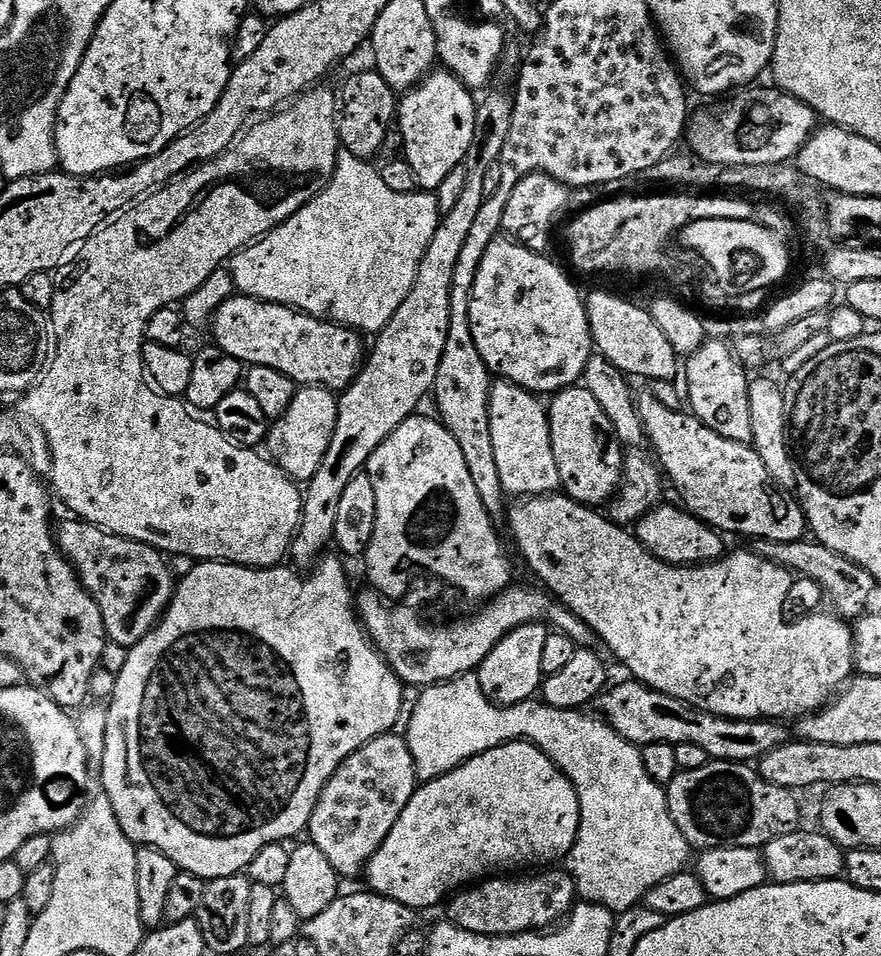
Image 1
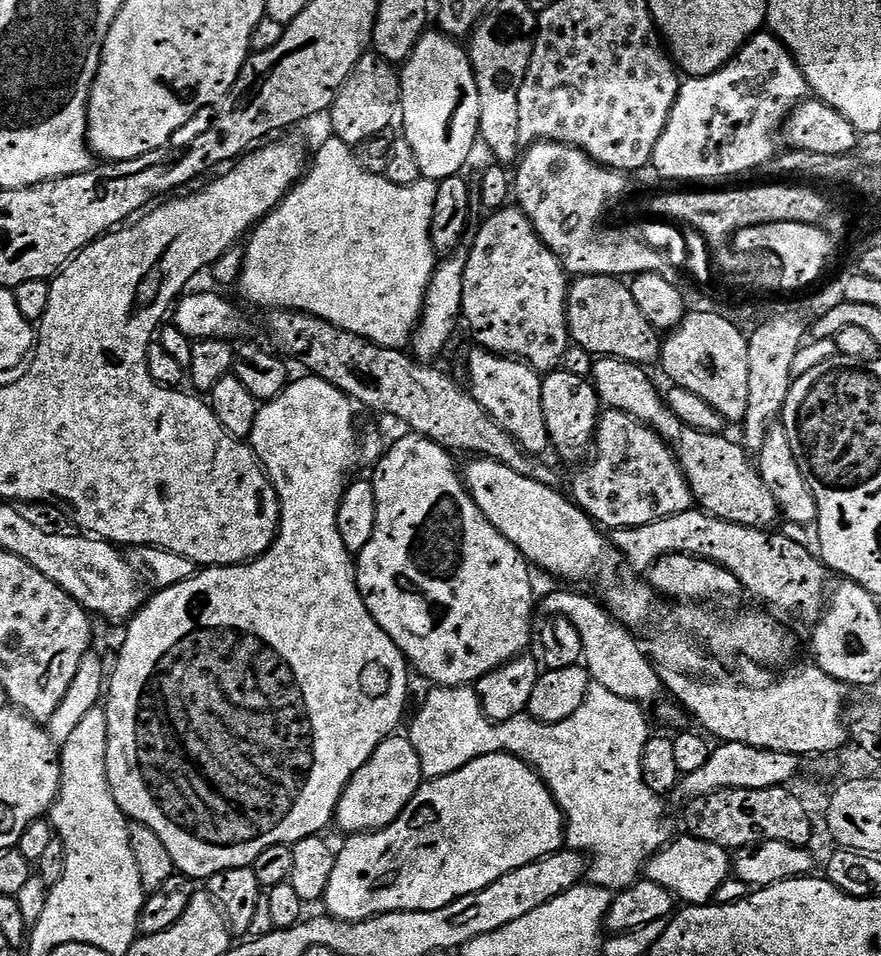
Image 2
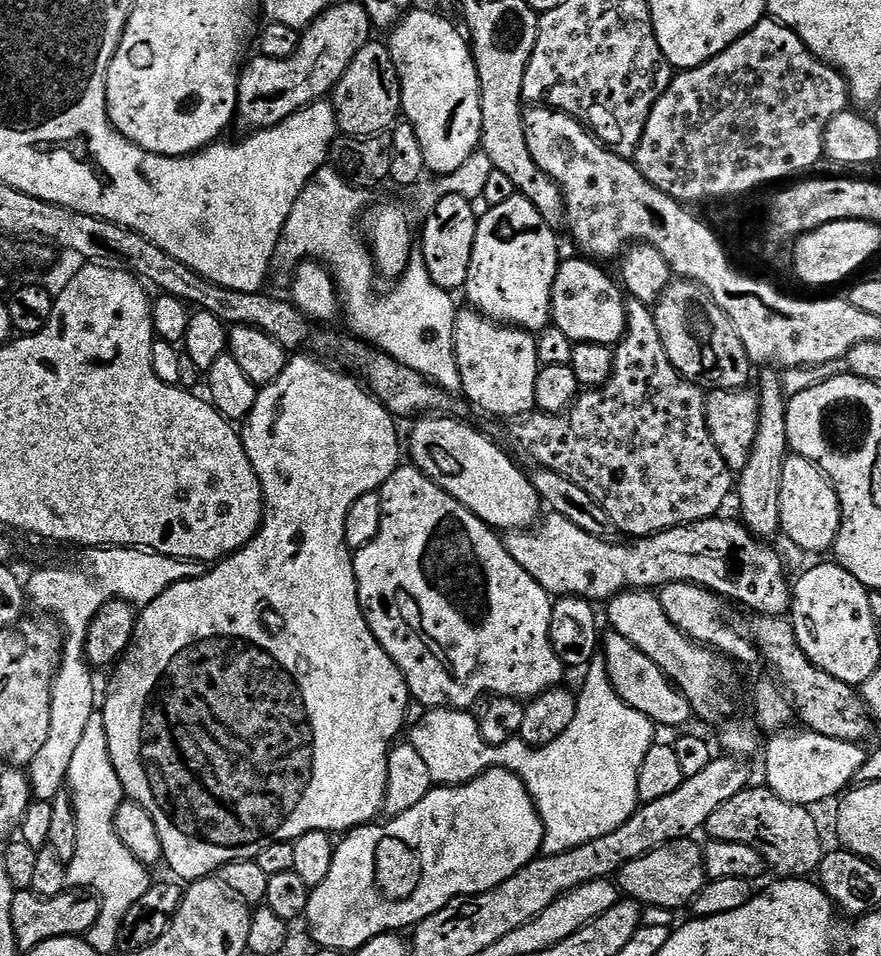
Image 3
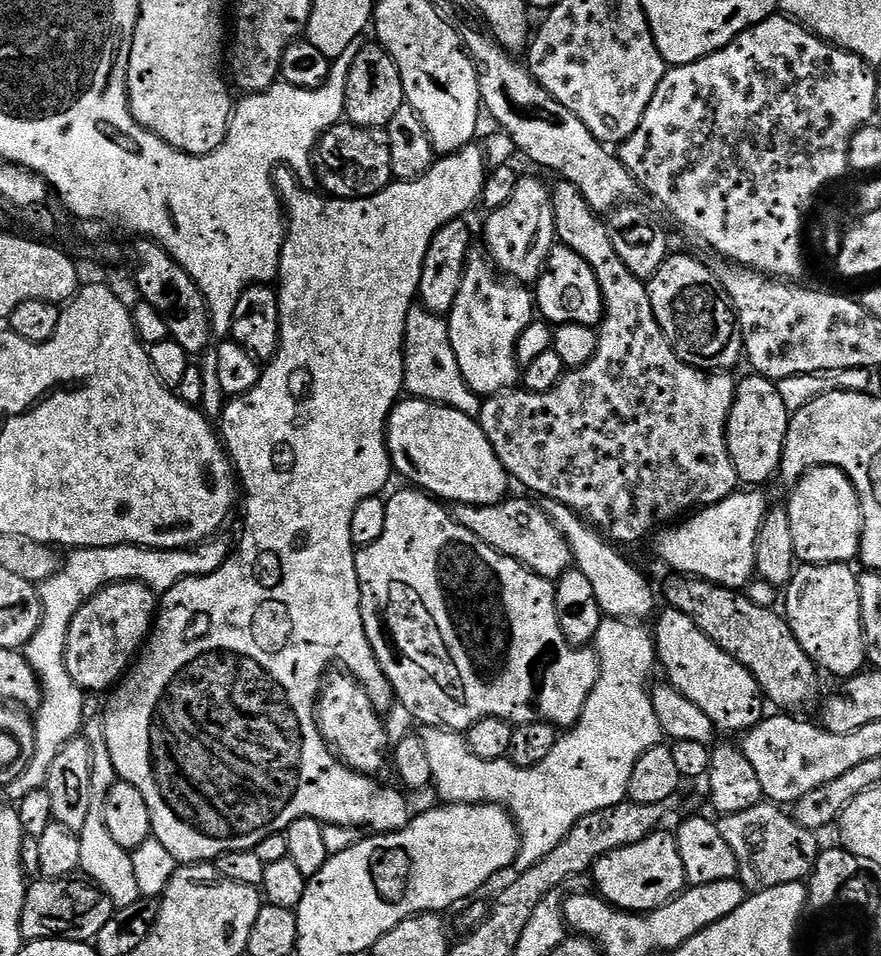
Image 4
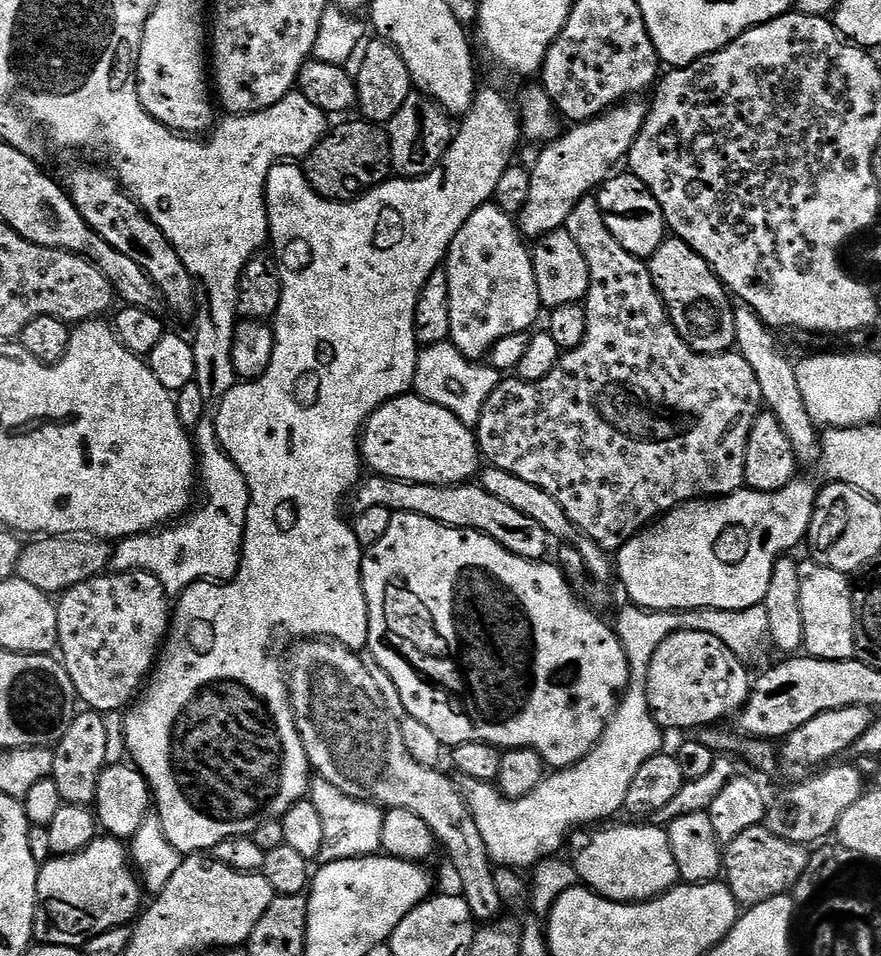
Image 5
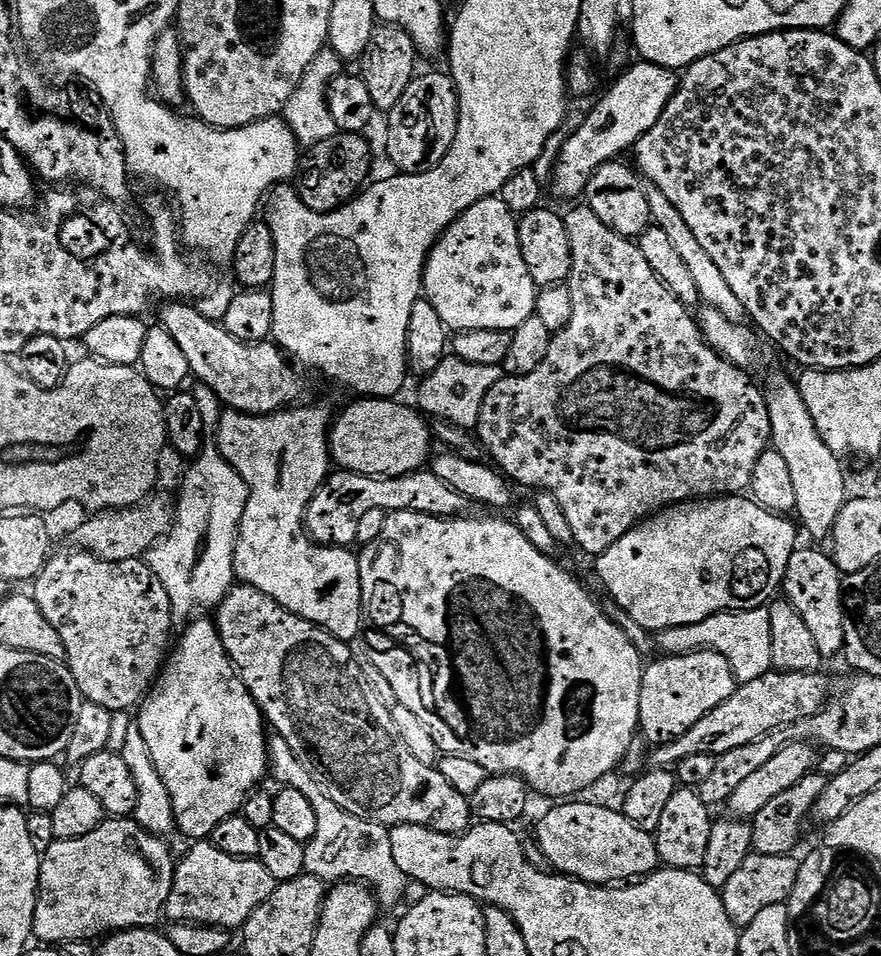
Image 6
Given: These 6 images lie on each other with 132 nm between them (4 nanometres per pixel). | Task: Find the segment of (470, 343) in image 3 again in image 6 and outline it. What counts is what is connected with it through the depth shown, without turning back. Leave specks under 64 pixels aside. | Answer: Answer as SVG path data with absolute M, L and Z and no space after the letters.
M498 198L483 200L470 206L470 210L462 213L433 246L424 267L422 292L438 310L438 318L442 318L452 334L470 330L502 330L513 333L518 326L522 326L522 322L536 315L538 289L522 259L517 213L511 212L506 202Z

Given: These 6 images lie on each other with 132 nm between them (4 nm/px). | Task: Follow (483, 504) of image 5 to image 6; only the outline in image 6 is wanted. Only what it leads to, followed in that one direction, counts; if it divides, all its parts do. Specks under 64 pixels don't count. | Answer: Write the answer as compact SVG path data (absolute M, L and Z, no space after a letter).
M336 470L329 475L310 502L304 516L308 535L328 548L348 548L356 544L358 526L369 510L387 512L417 512L434 518L451 520L465 515L470 502L458 490L446 486L431 470L407 472L401 476L367 476L357 472Z

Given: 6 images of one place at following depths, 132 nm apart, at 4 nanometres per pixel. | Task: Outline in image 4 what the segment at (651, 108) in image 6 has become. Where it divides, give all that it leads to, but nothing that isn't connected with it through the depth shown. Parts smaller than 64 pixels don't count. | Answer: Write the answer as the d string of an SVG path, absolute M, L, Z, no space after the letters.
M527 174L521 175L514 198L506 206L488 212L486 218L484 236L488 239L486 250L492 263L505 277L524 286L535 285L548 264L548 255L558 244L549 185Z

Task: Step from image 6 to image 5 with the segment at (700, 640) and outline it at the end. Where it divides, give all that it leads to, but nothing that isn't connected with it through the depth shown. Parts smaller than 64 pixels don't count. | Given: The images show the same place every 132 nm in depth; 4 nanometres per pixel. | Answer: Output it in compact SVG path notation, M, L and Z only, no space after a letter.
M763 604L747 608L741 612L723 612L713 608L694 608L690 612L650 612L643 608L627 606L614 619L616 637L622 642L622 650L628 659L627 699L643 701L646 696L648 667L654 658L654 650L672 632L682 630L702 630L706 634L714 634L741 660L751 661L751 656L760 648L760 643L768 640L768 623Z

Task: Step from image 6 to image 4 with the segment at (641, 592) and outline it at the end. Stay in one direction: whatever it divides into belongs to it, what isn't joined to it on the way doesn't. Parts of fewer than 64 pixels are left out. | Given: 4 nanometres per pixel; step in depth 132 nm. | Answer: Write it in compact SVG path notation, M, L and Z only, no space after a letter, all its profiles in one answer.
M737 491L722 502L711 504L710 507L701 508L689 515L686 522L669 527L667 531L669 530L668 536L672 539L672 544L668 540L658 541L657 554L668 560L673 573L708 580L711 584L721 584L724 588L735 589L736 576L755 577L756 539L766 515L764 504L756 492L759 491Z

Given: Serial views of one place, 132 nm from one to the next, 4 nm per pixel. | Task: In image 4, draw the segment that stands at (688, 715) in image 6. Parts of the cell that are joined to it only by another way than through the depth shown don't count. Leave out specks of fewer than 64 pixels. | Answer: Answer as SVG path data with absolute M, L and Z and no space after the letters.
M665 607L660 621L654 627L656 658L659 667L664 667L667 683L676 688L683 696L690 698L706 718L720 731L743 734L755 728L765 719L765 697L761 693L759 682L752 677L750 670L732 657L730 652L722 650L686 614L677 608Z

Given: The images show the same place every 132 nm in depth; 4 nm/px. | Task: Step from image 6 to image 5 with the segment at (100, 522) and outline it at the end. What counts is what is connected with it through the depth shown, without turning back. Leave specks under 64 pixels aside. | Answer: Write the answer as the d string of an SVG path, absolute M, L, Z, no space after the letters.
M50 536L36 538L33 544L24 544L24 552L18 558L16 576L30 582L37 590L49 594L63 594L69 588L82 582L92 580L95 576L103 576L109 571L112 562L111 543L95 538L65 538Z

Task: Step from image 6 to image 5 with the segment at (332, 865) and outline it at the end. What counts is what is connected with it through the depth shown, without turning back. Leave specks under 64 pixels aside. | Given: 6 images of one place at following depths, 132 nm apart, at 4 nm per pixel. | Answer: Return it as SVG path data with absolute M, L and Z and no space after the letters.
M319 778L311 781L310 799L314 810L318 810L318 815L322 817L322 850L318 857L320 864L359 856L375 856L381 851L385 809L370 800L350 798L350 794L342 794L338 786L330 786L330 782Z

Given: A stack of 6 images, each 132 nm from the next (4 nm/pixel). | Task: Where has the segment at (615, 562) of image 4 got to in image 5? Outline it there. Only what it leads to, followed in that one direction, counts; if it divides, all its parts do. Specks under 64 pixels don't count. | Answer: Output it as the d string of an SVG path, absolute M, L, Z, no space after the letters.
M491 466L485 467L479 473L478 483L487 492L494 494L494 498L499 498L502 502L514 506L514 510L526 514L526 518L534 518L534 522L538 522L538 526L542 526L542 530L546 530L549 537L556 539L557 536L557 541L560 542L574 541L574 545L581 552L584 559L587 575L589 577L593 576L596 579L594 581L602 582L598 580L613 579L614 564L609 553L598 547L589 536L578 535L575 526L570 522L570 518L566 518L562 506L558 506L558 502L554 502L554 498L550 498L550 494L546 494L546 490L538 490L538 486L530 486L530 482L522 482L522 478L514 478L514 474L506 474L506 470Z

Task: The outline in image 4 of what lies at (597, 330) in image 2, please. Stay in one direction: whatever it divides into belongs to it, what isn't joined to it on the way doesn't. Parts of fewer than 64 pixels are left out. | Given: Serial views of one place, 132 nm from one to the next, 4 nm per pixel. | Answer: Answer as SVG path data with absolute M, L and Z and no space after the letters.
M563 246L553 248L548 255L548 264L534 285L534 299L539 315L553 326L581 324L590 328L599 325L604 318L604 299L594 270L590 270L578 254Z

